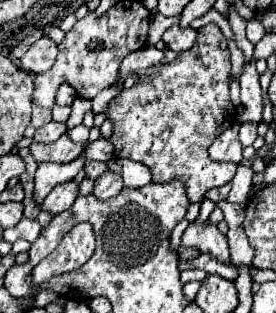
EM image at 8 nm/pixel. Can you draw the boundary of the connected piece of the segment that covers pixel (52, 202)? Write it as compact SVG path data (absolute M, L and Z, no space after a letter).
M74 180L62 182L46 196L42 208L52 212L52 214L64 212L76 200L76 196L78 196L78 182L74 182Z

